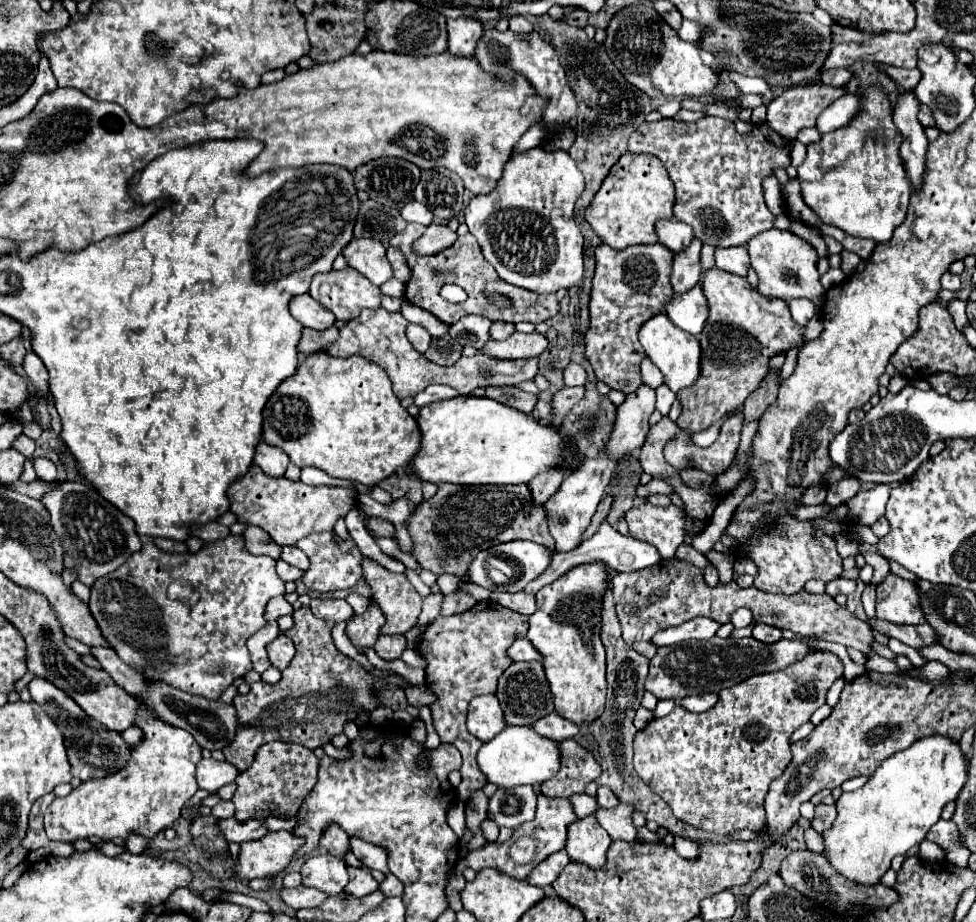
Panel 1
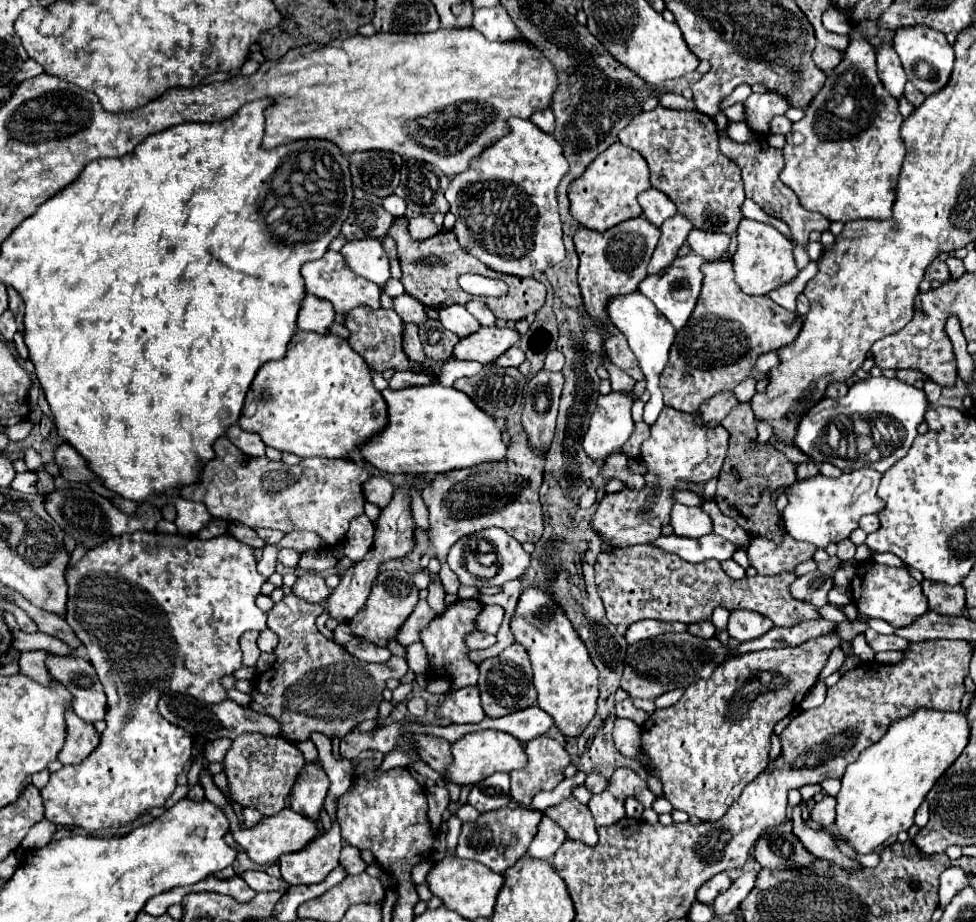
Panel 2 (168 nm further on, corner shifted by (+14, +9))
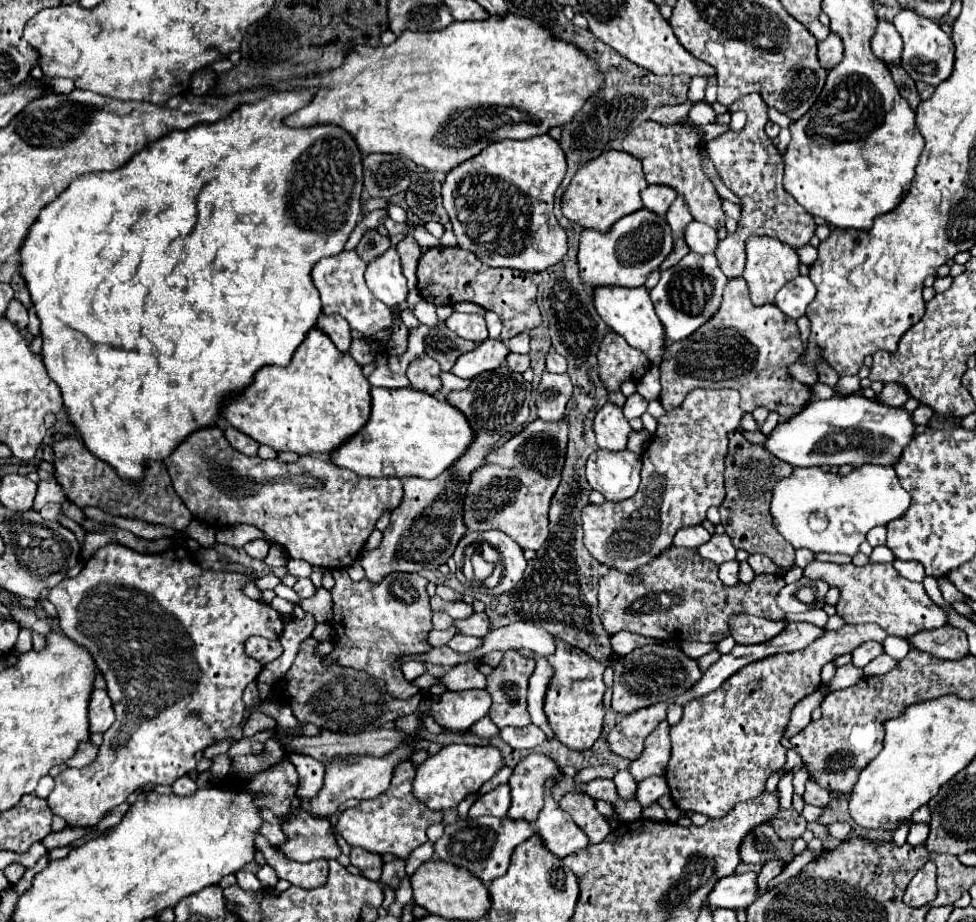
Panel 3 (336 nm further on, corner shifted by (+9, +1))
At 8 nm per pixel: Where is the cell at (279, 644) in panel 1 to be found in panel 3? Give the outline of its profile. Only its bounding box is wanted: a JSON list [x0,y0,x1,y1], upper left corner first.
[245,637,283,665]

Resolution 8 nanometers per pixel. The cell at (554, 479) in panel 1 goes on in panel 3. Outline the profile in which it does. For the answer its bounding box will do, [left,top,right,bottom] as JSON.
[535,373,573,421]

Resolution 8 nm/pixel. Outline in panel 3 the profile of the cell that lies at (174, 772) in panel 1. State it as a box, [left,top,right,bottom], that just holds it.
[47,541,283,827]

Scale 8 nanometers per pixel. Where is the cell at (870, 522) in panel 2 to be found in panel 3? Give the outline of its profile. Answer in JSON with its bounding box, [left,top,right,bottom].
[867,527,885,547]

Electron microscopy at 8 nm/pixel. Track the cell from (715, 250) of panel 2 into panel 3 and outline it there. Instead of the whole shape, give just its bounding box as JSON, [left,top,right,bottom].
[685,223,719,255]

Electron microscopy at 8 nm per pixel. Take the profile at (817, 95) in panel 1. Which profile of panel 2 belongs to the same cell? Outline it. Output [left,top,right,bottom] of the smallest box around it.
[746,93,788,135]

